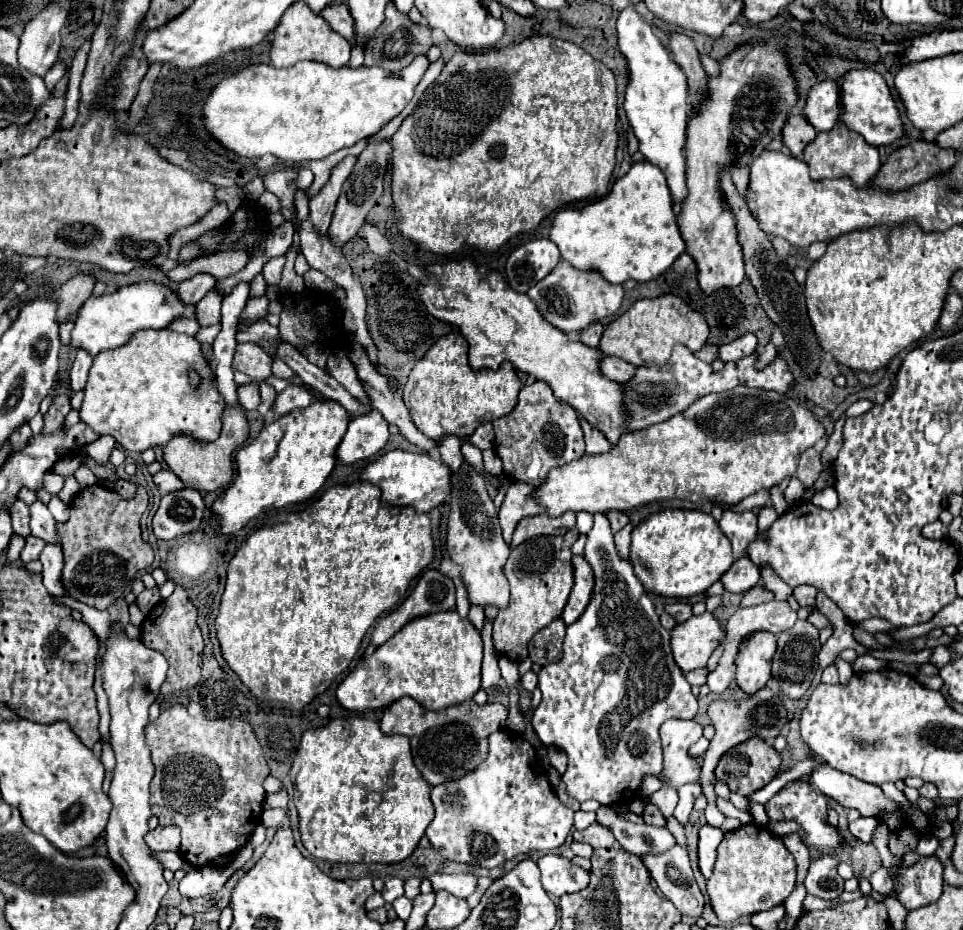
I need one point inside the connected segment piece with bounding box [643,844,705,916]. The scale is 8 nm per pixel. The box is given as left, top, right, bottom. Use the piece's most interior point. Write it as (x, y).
(672, 872)

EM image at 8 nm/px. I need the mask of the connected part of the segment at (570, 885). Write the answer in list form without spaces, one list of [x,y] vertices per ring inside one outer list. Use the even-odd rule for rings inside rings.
[[[545,854],[539,858],[537,864],[541,870],[541,884],[551,896],[561,898],[563,894],[579,892],[589,884],[589,872],[573,866],[559,854]]]

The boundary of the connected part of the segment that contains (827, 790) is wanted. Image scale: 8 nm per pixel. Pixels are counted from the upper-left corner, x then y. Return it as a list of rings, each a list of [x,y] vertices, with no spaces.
[[[809,756],[815,760],[815,770],[811,772],[811,784],[825,796],[833,798],[845,808],[857,808],[863,816],[877,816],[879,810],[889,812],[903,812],[897,804],[893,804],[877,784],[863,782],[851,774],[843,774],[829,764],[817,760],[815,756]]]

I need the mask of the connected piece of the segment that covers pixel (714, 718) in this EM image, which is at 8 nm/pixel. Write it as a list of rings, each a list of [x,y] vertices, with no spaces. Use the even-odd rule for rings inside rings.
[[[761,688],[759,692],[755,692],[753,696],[747,696],[743,700],[715,700],[711,702],[709,706],[709,718],[715,726],[715,736],[705,752],[705,760],[703,760],[703,794],[707,796],[708,805],[704,811],[707,823],[713,827],[722,825],[725,820],[725,815],[717,809],[716,799],[713,785],[713,770],[719,762],[719,758],[723,756],[723,752],[727,752],[729,748],[741,744],[743,740],[749,740],[753,736],[759,736],[763,740],[767,740],[769,744],[775,740],[777,734],[781,734],[787,726],[787,712],[783,708],[783,700],[773,696],[773,690],[771,688]]]

